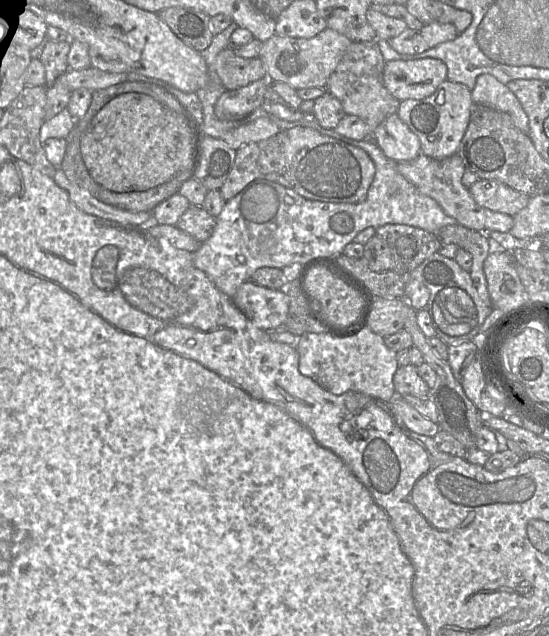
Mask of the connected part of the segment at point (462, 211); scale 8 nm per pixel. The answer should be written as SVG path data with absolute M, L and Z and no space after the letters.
M422 153L412 161L398 162L397 170L421 194L434 199L448 216L457 220L458 224L483 233L510 232L513 217L479 206L470 194L469 188L462 184L466 168L457 154L444 159L435 159Z

